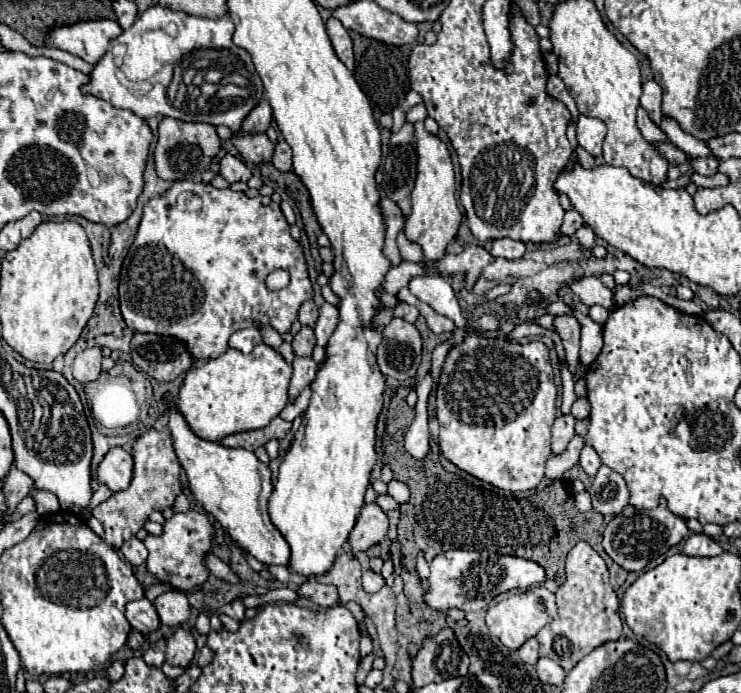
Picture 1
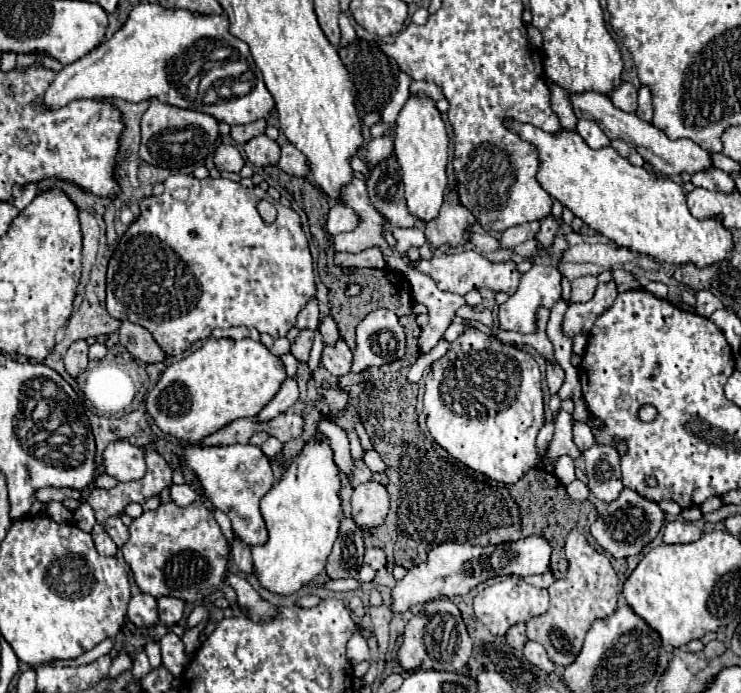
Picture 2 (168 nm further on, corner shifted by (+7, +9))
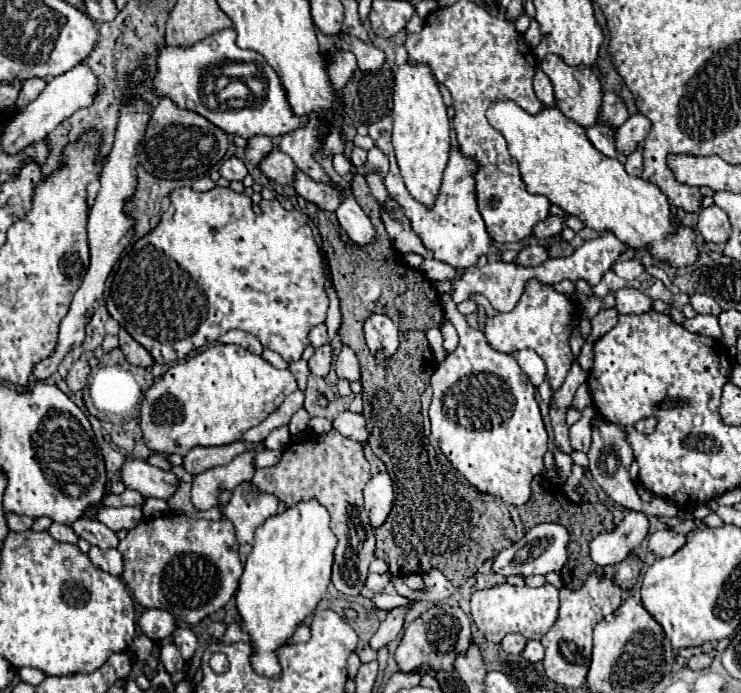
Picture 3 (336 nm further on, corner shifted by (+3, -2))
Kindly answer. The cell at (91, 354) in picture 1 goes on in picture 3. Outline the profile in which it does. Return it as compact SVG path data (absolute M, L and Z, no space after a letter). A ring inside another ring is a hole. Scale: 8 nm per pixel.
M82 356L82 358L78 358L78 360L72 364L72 368L70 368L68 376L66 376L66 384L68 384L68 388L70 388L72 392L80 392L80 390L84 390L86 380L88 380L88 374L90 374L90 366L88 366L86 356Z

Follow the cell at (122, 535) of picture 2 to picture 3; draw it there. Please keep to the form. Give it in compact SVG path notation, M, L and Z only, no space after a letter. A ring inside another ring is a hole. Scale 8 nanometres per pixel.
M80 518L72 524L72 530L78 534L78 538L88 540L92 546L98 546L98 548L116 548L118 546L116 534L98 520Z

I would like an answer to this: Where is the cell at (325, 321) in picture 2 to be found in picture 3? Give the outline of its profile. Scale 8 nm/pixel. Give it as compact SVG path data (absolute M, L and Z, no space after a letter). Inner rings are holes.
M344 346L340 354L336 356L336 374L338 378L344 378L348 382L360 380L360 366L358 366L358 358L352 348Z

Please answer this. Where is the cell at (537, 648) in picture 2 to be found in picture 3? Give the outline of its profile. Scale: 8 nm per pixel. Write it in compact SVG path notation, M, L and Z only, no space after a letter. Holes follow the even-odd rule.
M528 640L522 656L526 660L530 660L530 662L540 662L544 658L544 646L542 646L542 642L540 640Z

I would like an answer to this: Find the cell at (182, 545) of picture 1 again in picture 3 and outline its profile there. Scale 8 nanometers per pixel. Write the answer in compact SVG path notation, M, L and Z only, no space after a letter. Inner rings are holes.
M164 514L154 520L142 520L136 528L128 530L128 536L118 544L118 550L124 556L122 578L136 602L144 608L160 608L170 612L178 622L198 624L202 618L218 612L234 596L238 588L238 576L242 576L238 546L240 544L234 536L234 526L224 516L220 520L202 520Z

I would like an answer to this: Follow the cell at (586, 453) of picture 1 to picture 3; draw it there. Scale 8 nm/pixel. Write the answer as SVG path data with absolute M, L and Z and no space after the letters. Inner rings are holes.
M588 406L588 408L584 408L582 410L582 418L574 424L574 426L570 426L570 442L572 442L572 448L574 450L582 450L582 452L588 452L588 448L590 448L590 442L592 442L592 438L590 438L590 420L592 420L592 414L594 414L594 410Z

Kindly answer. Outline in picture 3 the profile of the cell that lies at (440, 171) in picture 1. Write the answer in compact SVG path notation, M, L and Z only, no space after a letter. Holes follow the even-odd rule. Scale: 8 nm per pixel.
M408 60L398 66L394 74L392 102L392 146L404 184L414 200L430 206L434 204L434 196L442 184L442 172L448 164L450 152L450 122L430 66Z

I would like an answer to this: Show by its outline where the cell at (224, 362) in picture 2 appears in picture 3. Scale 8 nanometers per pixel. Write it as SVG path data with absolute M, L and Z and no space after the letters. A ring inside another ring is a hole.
M214 344L204 352L190 356L182 364L170 366L170 370L154 382L142 400L140 408L140 428L144 444L158 454L180 454L184 456L194 446L224 446L240 440L240 436L264 422L278 406L284 402L288 394L298 388L296 378L290 370L278 370L270 366L262 356L252 354L246 348Z

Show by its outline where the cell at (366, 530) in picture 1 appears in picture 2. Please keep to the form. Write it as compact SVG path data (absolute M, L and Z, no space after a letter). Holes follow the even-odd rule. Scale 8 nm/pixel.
M368 481L354 489L352 519L358 527L378 527L388 515L388 491L376 481Z

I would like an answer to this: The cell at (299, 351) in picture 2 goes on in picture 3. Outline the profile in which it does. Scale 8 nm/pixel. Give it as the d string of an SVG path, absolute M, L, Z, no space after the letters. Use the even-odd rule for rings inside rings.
M330 344L318 348L316 354L308 360L310 372L316 374L316 376L322 376L322 378L324 378L324 376L330 372L330 368L332 368L332 352L334 352L334 350L332 350Z

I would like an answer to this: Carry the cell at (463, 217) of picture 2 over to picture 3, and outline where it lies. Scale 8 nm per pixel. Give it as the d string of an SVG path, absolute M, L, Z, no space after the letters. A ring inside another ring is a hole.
M384 116L378 122L368 126L368 136L374 140L374 146L380 148L388 160L390 160L390 170L384 176L384 186L390 194L392 200L396 200L402 208L402 212L408 216L412 230L420 236L420 240L424 242L426 250L440 262L446 262L458 270L466 270L470 266L474 266L478 262L480 256L486 256L490 250L490 236L486 232L484 220L478 212L478 202L476 202L476 172L478 172L478 162L470 156L464 156L460 152L460 148L450 148L450 160L448 166L444 170L442 176L442 186L438 190L436 202L432 208L416 202L404 182L400 180L400 170L394 158L394 148L392 148L392 140L390 140L390 128L392 128L392 118Z

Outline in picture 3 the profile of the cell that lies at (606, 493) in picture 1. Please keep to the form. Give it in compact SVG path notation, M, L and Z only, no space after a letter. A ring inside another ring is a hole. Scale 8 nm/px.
M594 412L590 426L592 426L592 446L588 450L588 460L590 460L588 468L590 468L592 478L606 490L606 494L614 502L622 504L628 510L638 510L642 500L636 494L636 486L634 486L634 482L630 480L630 474L628 474L628 468L634 460L634 454L632 454L632 448L626 440L626 430L620 424L612 424L612 422L604 420L598 412Z

